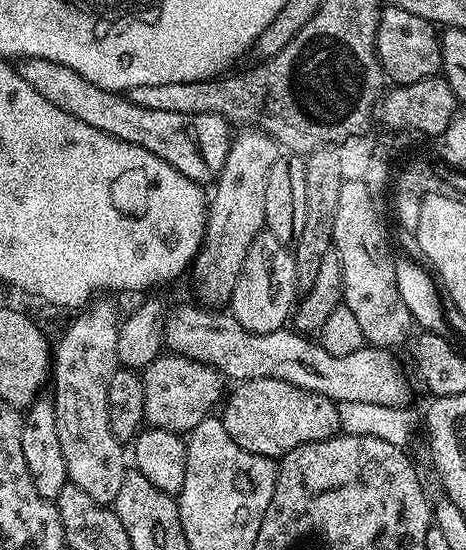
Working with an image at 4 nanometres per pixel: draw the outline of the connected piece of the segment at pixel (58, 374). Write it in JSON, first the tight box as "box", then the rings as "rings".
{"box":[52,299,128,506],"rings":[[[95,299],[89,306],[83,307],[75,315],[79,316],[67,326],[66,333],[59,338],[58,344],[56,340],[56,347],[52,352],[52,399],[56,414],[56,434],[60,434],[60,450],[64,450],[69,483],[80,486],[80,490],[84,490],[84,494],[88,494],[88,498],[98,504],[110,506],[113,505],[116,494],[120,494],[128,464],[122,461],[124,444],[116,438],[116,434],[112,434],[108,414],[108,382],[112,382],[112,374],[120,366],[116,354],[120,315],[118,316],[117,310],[108,301],[102,299]]]}

